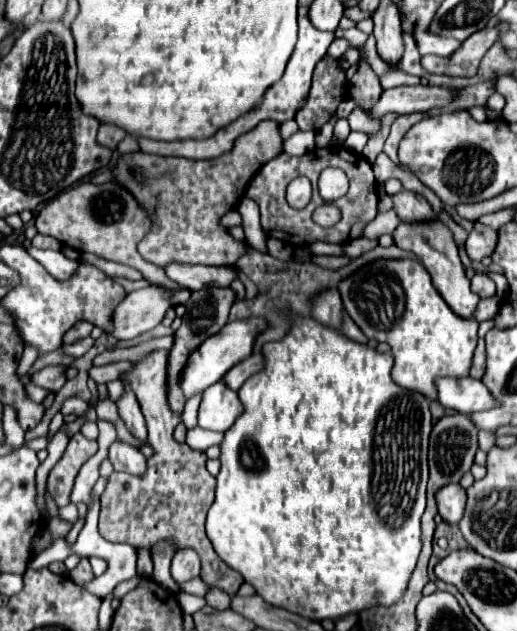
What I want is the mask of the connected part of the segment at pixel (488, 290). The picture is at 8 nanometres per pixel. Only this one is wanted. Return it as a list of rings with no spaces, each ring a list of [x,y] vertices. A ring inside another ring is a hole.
[[[474,274],[474,278],[472,278],[472,290],[480,298],[488,298],[488,296],[496,294],[496,286],[494,286],[494,282],[486,274]]]

